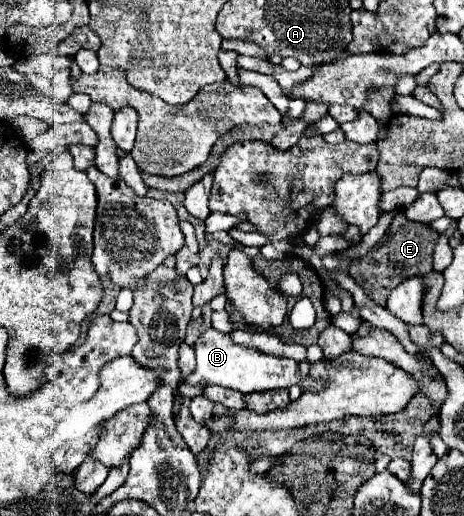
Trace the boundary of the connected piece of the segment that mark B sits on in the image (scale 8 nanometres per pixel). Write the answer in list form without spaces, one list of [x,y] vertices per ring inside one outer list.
[[[205,329],[201,331],[197,343],[195,343],[195,357],[197,357],[197,367],[191,375],[185,377],[187,385],[219,385],[219,387],[229,387],[237,389],[241,393],[255,393],[255,391],[269,391],[269,389],[285,389],[295,383],[301,383],[305,391],[315,391],[321,387],[319,381],[313,381],[311,377],[303,379],[297,371],[297,361],[295,359],[285,359],[285,357],[273,357],[259,353],[249,347],[235,345],[229,335],[219,333],[217,329]]]

